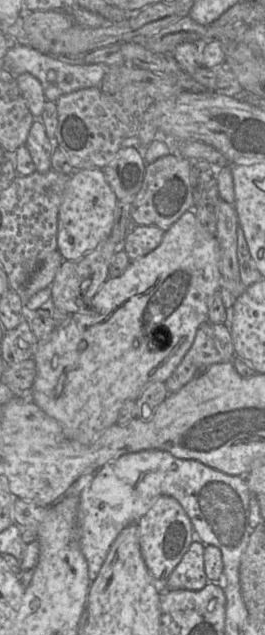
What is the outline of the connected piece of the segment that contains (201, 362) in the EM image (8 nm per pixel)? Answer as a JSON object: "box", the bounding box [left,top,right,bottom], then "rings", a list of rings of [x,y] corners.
{"box":[165,322,235,394],"rings":[[[204,322],[198,329],[192,346],[165,380],[169,394],[175,393],[211,365],[233,360],[235,349],[225,324]]]}

